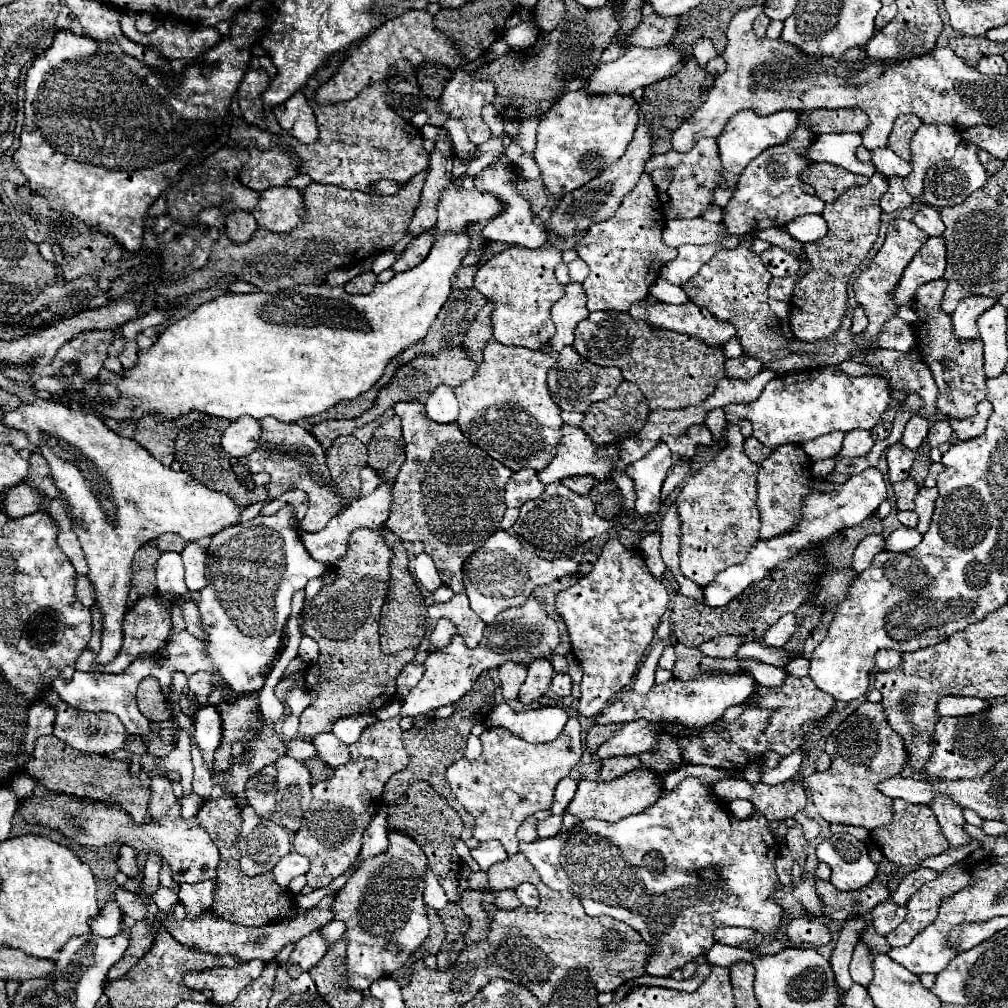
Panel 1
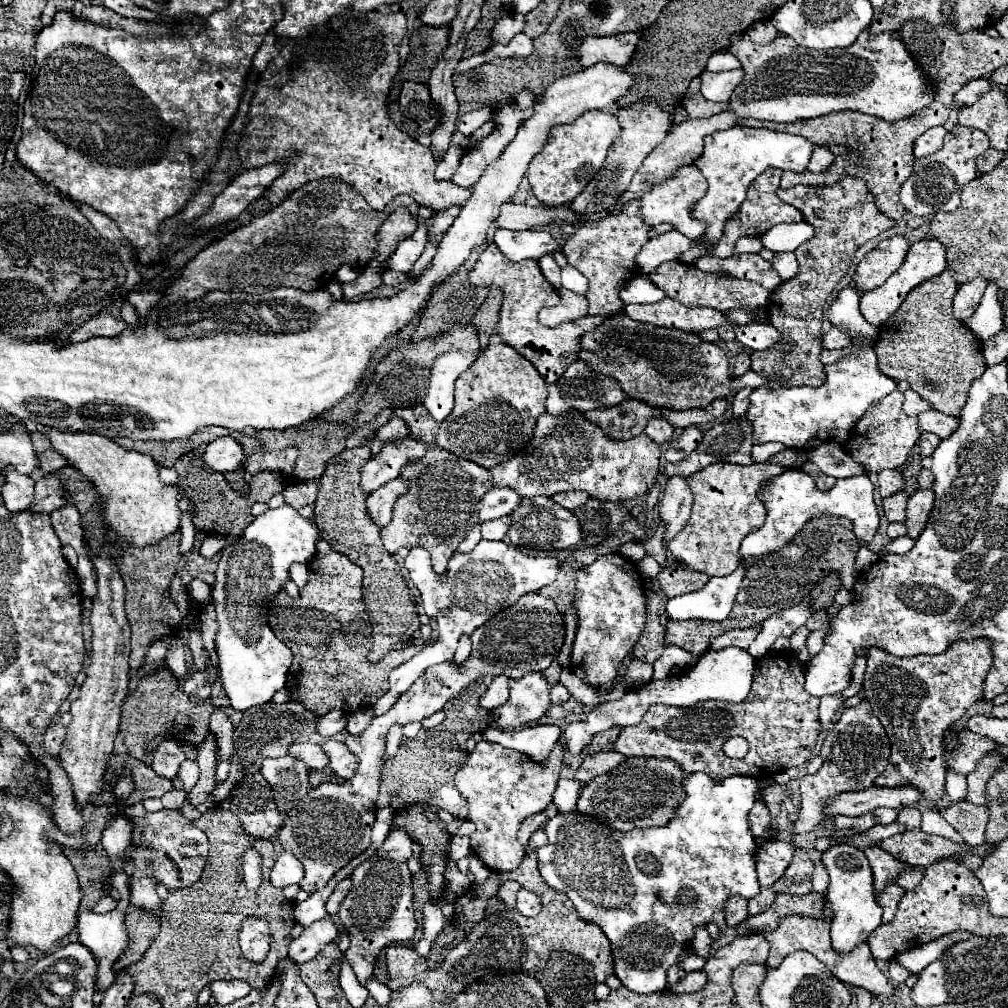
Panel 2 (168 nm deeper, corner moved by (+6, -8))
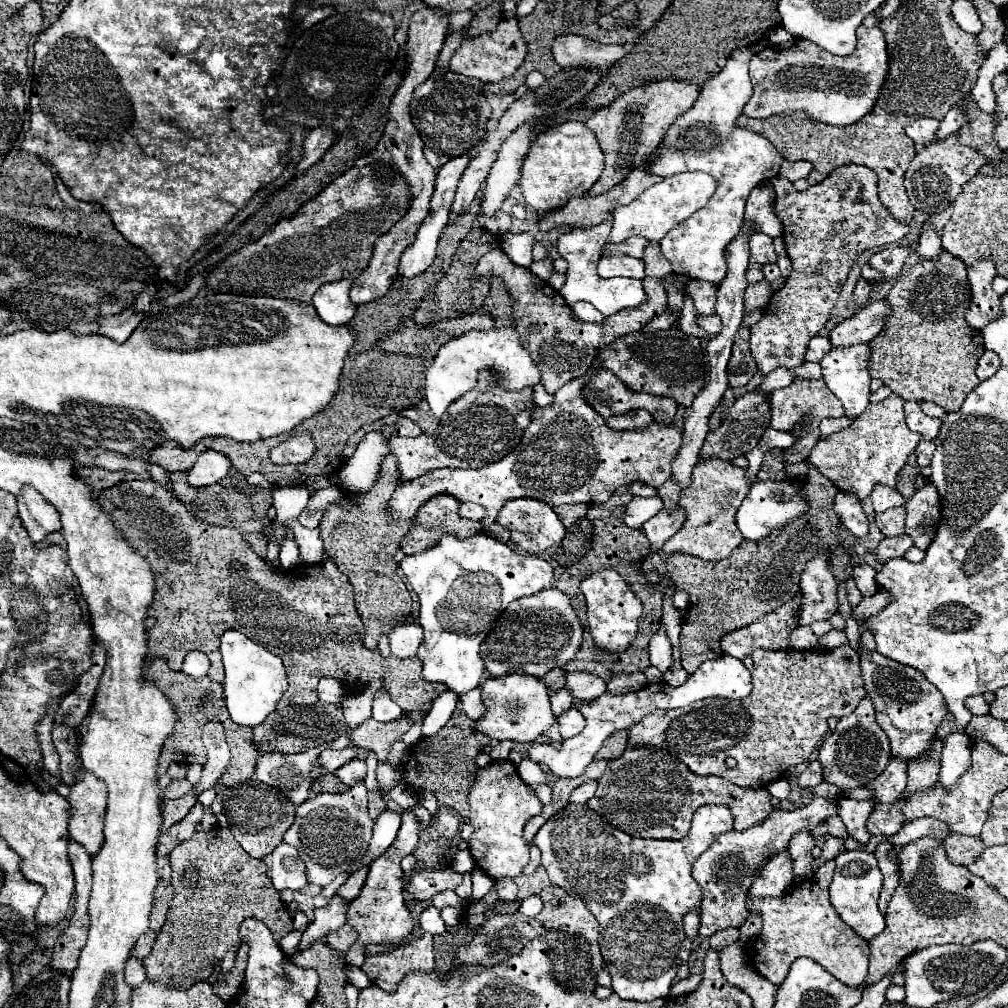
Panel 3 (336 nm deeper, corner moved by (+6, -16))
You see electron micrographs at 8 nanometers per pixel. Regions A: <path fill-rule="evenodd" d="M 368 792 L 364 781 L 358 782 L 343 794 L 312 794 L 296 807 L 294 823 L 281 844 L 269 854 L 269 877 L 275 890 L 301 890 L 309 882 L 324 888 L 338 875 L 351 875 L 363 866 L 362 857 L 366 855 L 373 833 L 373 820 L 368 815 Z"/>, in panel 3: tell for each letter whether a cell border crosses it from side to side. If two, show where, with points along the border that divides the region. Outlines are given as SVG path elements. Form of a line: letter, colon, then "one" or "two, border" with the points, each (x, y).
A: two, border (282, 841), (290, 843), (297, 850), (306, 868), (308, 882)

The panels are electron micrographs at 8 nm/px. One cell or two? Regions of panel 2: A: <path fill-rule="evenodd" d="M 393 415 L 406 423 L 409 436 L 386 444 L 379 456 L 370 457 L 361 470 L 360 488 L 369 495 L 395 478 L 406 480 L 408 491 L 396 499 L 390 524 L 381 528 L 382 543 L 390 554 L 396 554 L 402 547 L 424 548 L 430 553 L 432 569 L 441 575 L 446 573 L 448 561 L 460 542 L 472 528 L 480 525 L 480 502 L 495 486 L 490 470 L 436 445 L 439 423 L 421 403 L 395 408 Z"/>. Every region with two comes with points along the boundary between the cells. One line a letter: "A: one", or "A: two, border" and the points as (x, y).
A: two, border (409, 435), (421, 440), (425, 451), (418, 459), (409, 460), (399, 470), (399, 476)

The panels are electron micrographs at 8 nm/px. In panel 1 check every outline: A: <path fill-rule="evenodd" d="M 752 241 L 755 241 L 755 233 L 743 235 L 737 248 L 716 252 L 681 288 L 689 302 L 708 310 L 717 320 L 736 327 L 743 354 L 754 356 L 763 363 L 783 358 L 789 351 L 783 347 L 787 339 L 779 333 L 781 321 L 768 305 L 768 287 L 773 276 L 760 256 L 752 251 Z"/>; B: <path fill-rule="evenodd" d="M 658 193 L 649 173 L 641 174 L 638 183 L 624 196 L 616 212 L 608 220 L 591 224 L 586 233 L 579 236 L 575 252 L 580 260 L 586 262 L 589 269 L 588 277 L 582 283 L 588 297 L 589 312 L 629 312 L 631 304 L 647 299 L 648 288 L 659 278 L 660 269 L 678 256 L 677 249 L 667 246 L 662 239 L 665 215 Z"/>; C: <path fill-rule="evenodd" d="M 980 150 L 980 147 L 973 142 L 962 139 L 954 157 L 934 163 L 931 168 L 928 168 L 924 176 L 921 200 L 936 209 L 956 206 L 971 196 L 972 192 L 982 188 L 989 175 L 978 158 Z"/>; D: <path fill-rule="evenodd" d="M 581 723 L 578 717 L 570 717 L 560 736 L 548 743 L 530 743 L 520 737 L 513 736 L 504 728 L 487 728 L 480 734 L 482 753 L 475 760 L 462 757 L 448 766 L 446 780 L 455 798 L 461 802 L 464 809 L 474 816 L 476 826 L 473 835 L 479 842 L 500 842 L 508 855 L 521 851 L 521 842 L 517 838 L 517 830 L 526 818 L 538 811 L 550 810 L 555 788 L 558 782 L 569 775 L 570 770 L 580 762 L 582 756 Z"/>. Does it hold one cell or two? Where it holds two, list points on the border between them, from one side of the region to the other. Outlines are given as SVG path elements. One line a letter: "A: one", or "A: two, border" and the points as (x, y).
A: one
B: one
C: one
D: one

